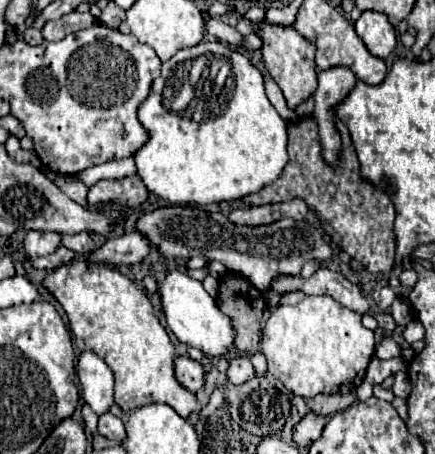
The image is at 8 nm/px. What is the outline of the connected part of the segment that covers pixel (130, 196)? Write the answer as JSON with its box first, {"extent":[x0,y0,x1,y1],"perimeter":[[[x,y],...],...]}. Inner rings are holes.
{"extent":[89,176,149,208],"perimeter":[[[139,176],[123,178],[123,182],[97,182],[89,188],[89,206],[111,202],[127,208],[137,208],[147,200],[149,192]]]}

